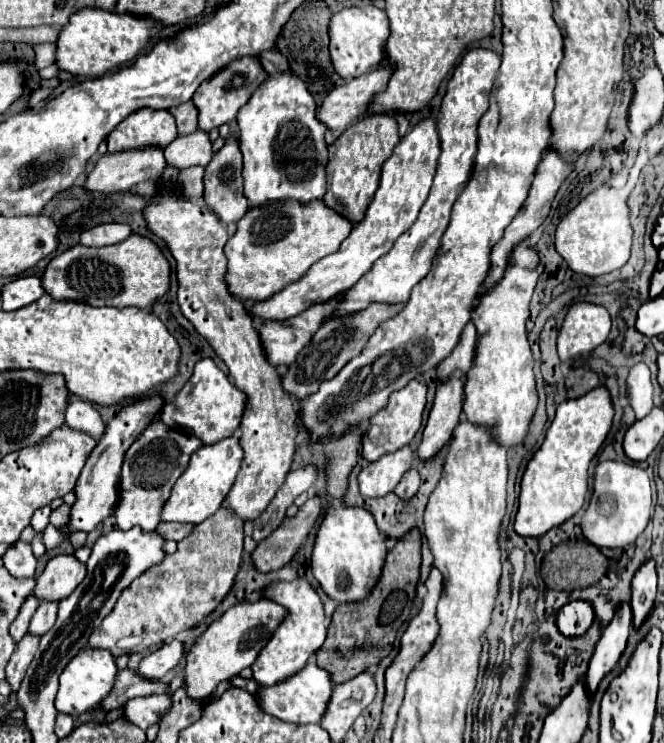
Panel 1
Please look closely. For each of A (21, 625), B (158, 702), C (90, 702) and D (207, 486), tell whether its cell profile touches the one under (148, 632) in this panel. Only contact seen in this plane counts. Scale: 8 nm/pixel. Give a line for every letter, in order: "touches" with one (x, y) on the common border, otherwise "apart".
A: apart
B: apart
C: touches (103, 649)
D: touches (209, 516)

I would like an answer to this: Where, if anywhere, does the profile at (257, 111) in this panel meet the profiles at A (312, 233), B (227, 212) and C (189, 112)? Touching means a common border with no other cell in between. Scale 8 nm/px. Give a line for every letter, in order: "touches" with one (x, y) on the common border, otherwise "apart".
A: touches (286, 201)
B: touches (241, 173)
C: apart

